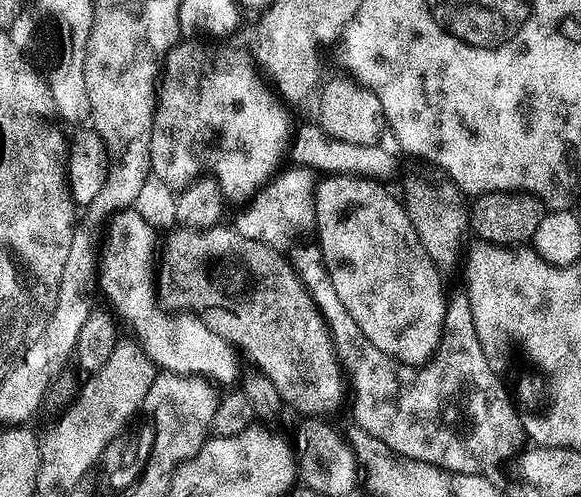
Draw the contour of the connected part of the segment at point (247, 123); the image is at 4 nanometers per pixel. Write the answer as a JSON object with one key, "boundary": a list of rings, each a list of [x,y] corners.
{"boundary":[[[181,40],[165,54],[159,73],[157,107],[151,124],[149,169],[160,185],[172,188],[184,188],[195,181],[202,171],[210,172],[220,183],[226,199],[245,200],[274,177],[273,165],[283,154],[291,126],[289,130],[286,103],[274,93],[270,83],[268,86],[257,75],[252,60],[243,51],[223,45],[227,44],[218,44],[213,40]]]}

